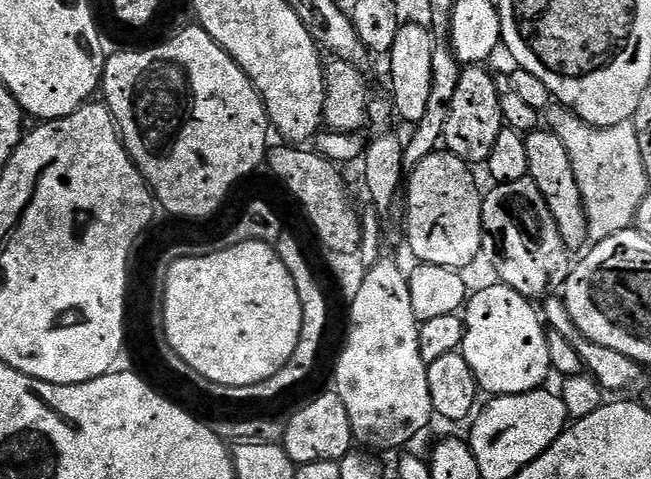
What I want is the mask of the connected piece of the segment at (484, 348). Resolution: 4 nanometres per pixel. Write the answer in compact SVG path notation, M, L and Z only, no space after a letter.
M492 282L489 288L471 293L462 312L464 337L459 346L477 385L492 396L535 392L553 371L542 316L532 309L533 301L510 286Z

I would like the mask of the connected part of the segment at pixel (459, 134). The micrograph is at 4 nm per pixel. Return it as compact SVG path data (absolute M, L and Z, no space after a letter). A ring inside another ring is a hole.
M468 66L461 71L458 90L454 90L454 102L450 102L444 127L443 147L469 166L483 165L490 158L498 134L506 127L500 109L501 89L496 88L486 69L484 66Z

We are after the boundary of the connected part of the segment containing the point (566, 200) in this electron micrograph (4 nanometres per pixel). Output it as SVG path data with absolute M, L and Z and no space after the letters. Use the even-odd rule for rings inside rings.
M537 130L527 133L524 141L528 176L536 183L538 190L542 190L546 198L546 206L550 206L550 214L554 214L554 222L558 222L558 234L562 234L562 242L569 250L580 247L583 249L589 243L588 219L584 213L578 182L574 178L574 166L570 162L570 154L566 154L566 146L562 138L555 136L551 130Z

